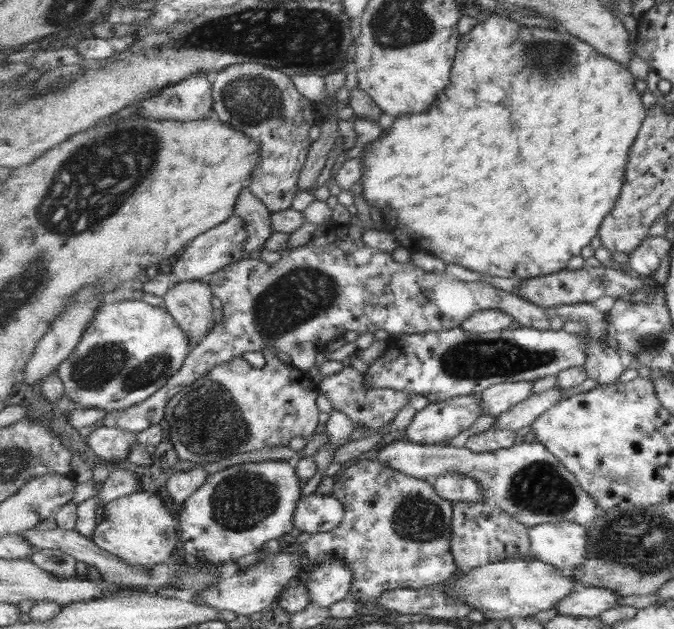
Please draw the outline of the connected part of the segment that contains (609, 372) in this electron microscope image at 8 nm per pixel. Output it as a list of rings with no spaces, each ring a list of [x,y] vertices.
[[[592,343],[588,354],[589,359],[584,368],[591,379],[597,381],[598,385],[611,385],[618,381],[624,369],[613,349]]]

